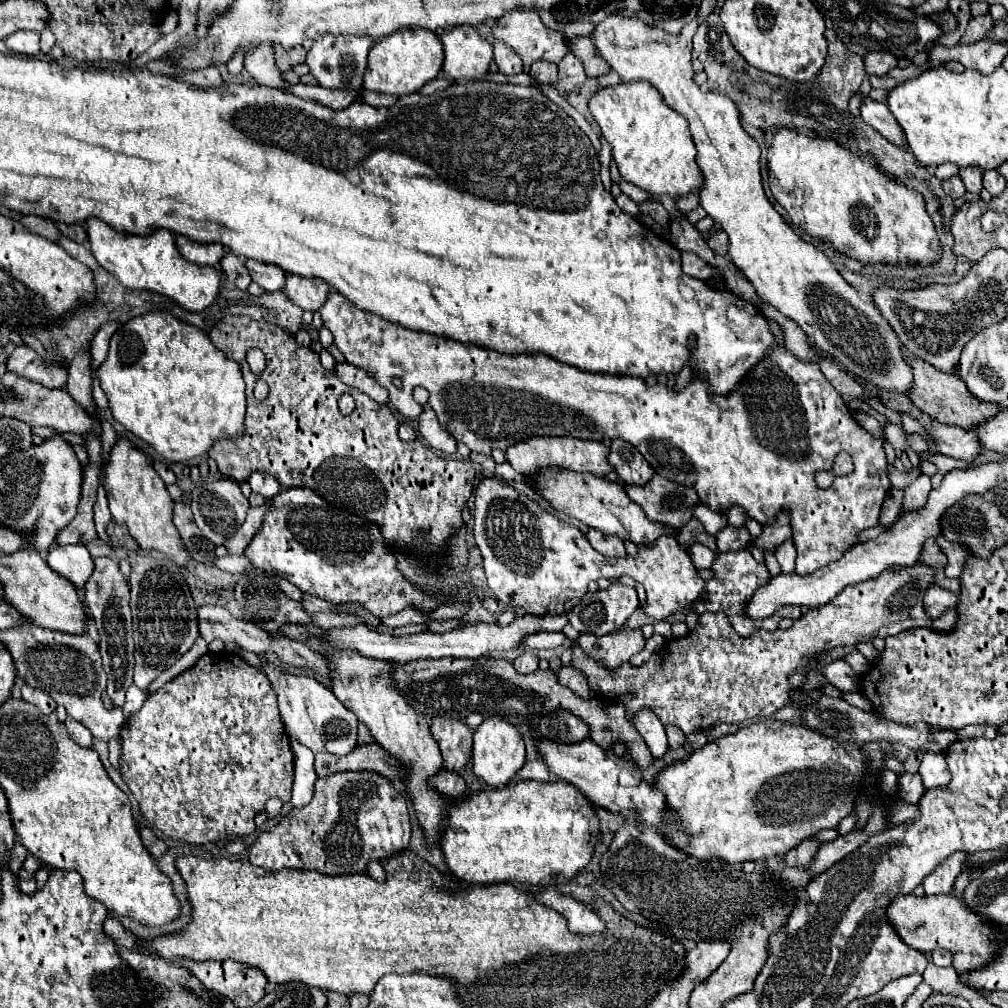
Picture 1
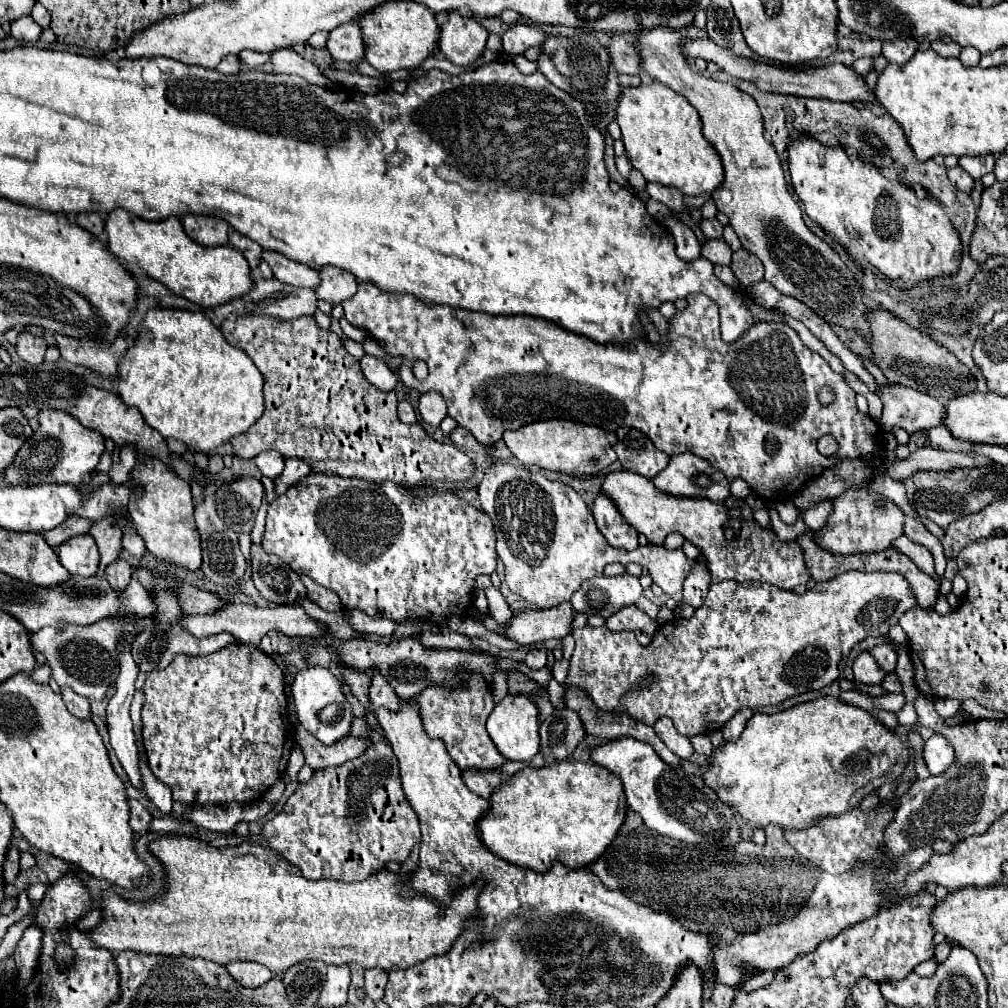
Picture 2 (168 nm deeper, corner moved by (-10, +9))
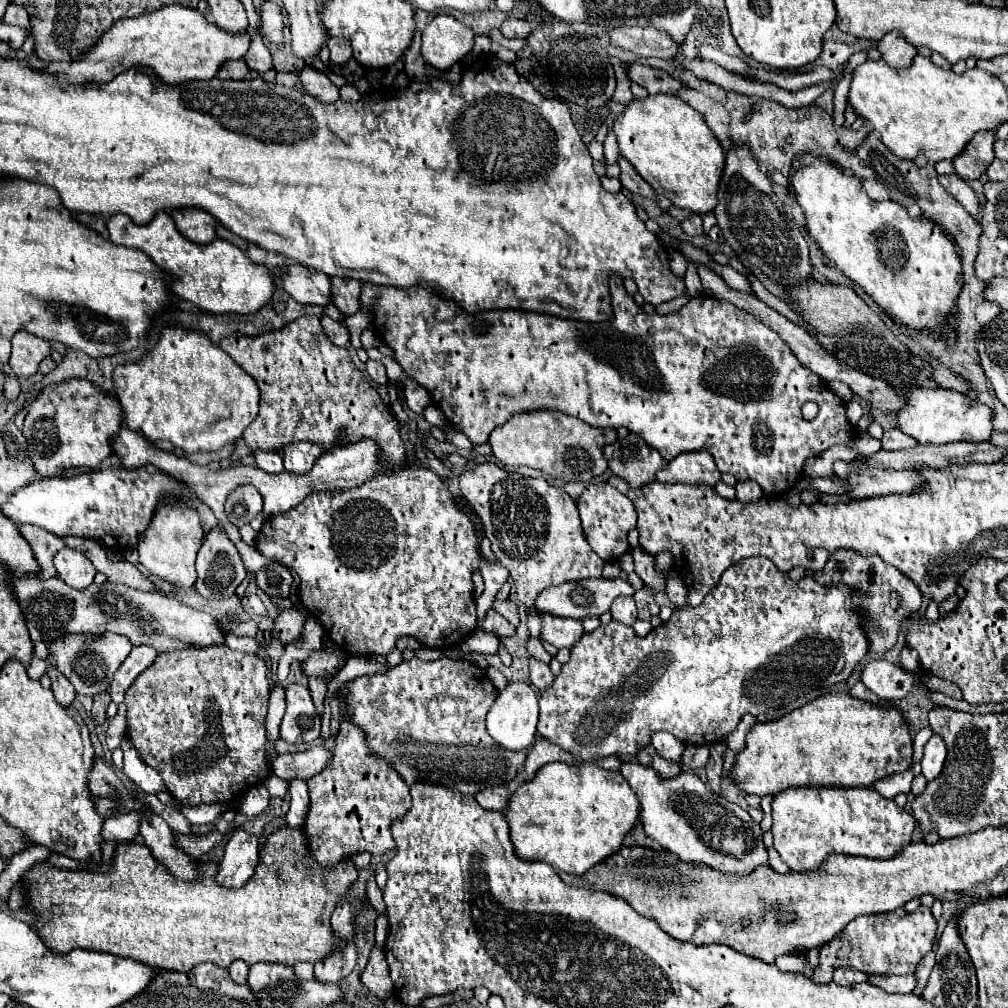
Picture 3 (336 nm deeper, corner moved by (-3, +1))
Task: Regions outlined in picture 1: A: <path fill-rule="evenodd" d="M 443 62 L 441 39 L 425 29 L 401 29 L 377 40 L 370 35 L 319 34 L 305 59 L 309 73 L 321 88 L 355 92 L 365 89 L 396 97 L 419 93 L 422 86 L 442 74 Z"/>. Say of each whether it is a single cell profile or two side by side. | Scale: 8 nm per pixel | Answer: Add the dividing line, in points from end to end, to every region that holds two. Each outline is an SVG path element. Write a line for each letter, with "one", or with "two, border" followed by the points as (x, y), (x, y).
A: two, border (376, 40), (368, 53), (367, 68), (362, 79), (363, 88)

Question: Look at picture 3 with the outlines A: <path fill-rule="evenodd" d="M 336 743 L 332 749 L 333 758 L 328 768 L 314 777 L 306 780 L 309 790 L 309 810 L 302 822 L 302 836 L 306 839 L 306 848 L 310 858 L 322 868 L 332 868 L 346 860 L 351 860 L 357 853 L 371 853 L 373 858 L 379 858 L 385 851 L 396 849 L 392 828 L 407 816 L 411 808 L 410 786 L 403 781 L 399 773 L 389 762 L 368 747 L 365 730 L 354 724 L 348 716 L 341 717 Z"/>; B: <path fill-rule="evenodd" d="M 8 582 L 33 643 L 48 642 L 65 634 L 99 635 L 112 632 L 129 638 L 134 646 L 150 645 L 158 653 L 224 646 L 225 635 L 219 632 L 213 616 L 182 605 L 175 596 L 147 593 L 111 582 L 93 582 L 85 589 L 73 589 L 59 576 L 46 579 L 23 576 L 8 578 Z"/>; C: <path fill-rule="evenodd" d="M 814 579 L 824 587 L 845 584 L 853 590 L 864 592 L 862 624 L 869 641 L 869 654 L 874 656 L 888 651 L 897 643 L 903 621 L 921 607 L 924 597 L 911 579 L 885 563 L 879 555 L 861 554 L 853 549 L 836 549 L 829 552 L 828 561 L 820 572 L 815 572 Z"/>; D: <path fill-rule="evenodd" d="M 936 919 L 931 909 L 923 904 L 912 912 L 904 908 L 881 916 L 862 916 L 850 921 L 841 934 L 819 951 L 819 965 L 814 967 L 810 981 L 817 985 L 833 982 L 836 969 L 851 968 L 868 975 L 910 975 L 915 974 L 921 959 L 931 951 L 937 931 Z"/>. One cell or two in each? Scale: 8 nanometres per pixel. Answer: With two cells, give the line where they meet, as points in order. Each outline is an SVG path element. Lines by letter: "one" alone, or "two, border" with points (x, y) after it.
A: one
B: one
C: one
D: one

